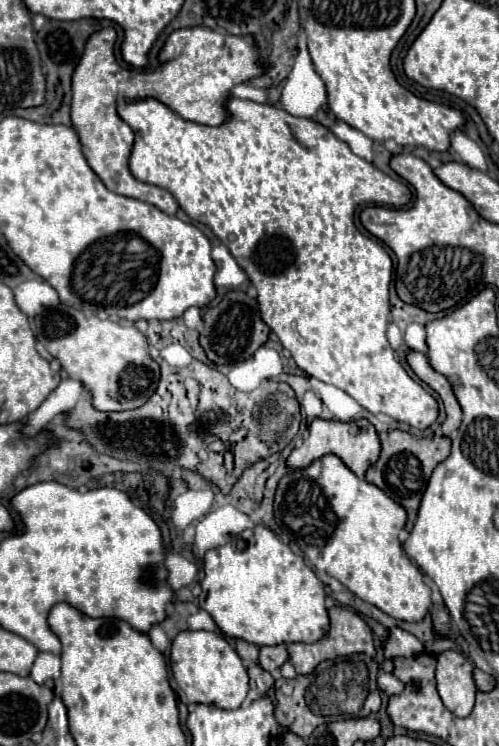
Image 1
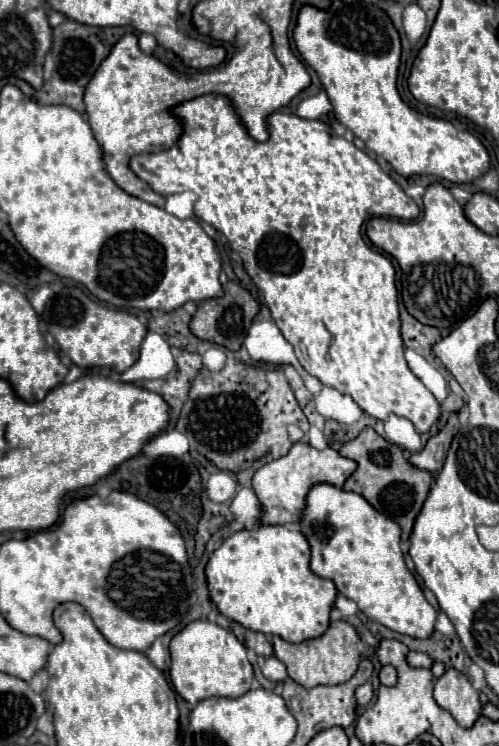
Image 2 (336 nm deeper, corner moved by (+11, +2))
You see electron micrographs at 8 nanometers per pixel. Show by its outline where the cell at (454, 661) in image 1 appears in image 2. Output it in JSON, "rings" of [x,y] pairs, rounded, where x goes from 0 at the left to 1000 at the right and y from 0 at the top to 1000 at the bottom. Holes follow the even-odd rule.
{"rings":[[[898,895],[870,920],[870,938],[898,952],[926,976],[942,976],[962,960],[962,930],[914,895]]]}

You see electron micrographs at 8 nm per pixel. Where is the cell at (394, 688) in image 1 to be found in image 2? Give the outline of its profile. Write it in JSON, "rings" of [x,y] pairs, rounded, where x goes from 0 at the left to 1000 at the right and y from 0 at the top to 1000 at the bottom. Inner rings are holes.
{"rings":[[[741,914],[725,917],[721,922],[713,922],[713,938],[717,938],[717,946],[733,946],[749,933],[749,922]]]}

